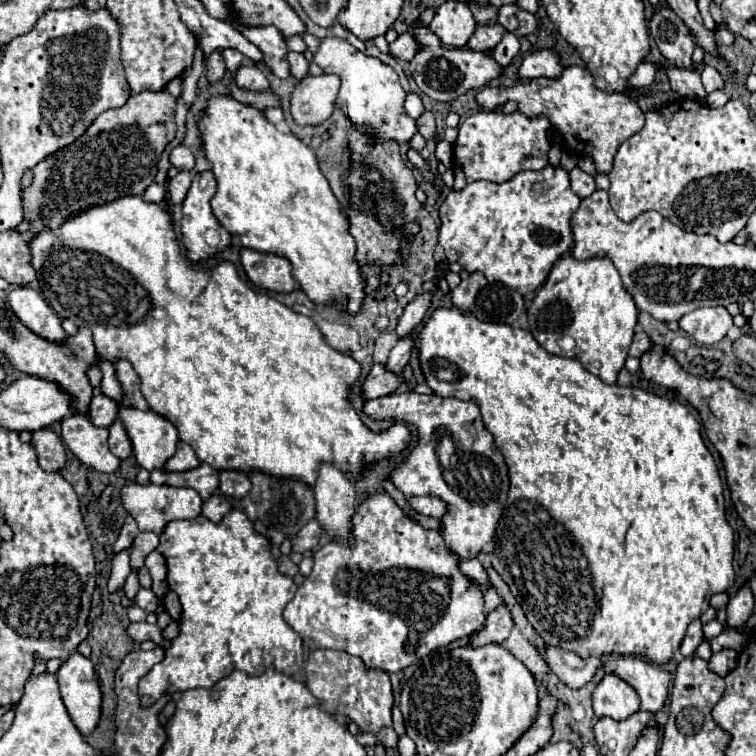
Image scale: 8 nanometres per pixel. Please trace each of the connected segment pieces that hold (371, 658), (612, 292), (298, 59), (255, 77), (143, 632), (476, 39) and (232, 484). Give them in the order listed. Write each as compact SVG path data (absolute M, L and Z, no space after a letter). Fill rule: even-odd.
M372 494L368 496L356 510L354 518L352 518L352 540L354 544L344 548L338 540L332 540L324 546L320 546L316 552L314 552L314 568L310 572L310 576L304 578L302 586L298 586L296 590L296 596L288 602L288 606L284 608L284 620L288 622L288 626L300 634L302 642L310 648L310 650L342 650L342 652L348 652L352 656L358 656L366 668L378 668L378 670L384 670L388 674L392 672L400 672L404 670L406 666L414 664L416 660L420 660L422 656L430 654L432 650L440 648L440 646L446 646L454 640L460 640L460 638L466 638L470 634L476 634L478 630L482 630L484 622L486 622L486 612L484 612L484 592L480 588L480 584L476 580L472 580L470 576L466 576L462 570L460 570L460 558L458 554L450 552L440 536L438 530L426 530L422 528L422 524L418 524L416 520L412 520L398 504L394 498L390 498L388 494Z
M566 252L554 262L546 282L536 290L526 316L530 332L542 348L556 356L578 358L588 372L596 374L606 384L614 384L634 336L638 308L630 292L622 286L622 278L610 258L594 256L576 260L572 252ZM564 336L576 342L570 352L560 348L560 338Z
M288 52L288 64L292 66L292 76L294 78L304 78L306 74L308 74L308 60L302 56L302 54L298 54L298 52Z
M248 64L236 72L236 84L246 90L270 90L268 78L258 70L258 66Z
M140 622L140 624L130 624L128 626L128 636L136 642L146 642L152 640L156 646L164 646L166 640L162 636L162 630L156 624L148 624L148 622Z
M494 24L494 26L478 26L472 34L472 38L468 40L468 48L470 50L492 50L504 36L504 28L500 24Z
M220 470L220 490L230 496L230 498L242 498L248 494L250 490L250 480L248 474L240 472L240 470Z

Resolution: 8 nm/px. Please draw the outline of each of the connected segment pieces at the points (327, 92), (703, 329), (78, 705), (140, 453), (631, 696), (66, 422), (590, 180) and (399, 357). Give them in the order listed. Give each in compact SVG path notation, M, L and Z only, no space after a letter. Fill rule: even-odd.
M322 74L318 78L306 76L292 94L292 116L298 124L320 124L336 108L340 78L336 74Z
M724 306L698 308L680 320L680 330L696 340L700 346L710 346L720 342L732 326L732 316Z
M74 654L60 666L56 676L72 722L88 738L96 730L102 712L102 692L92 662L82 654Z
M120 404L120 420L124 422L134 446L134 458L138 466L152 470L164 470L166 462L174 456L178 444L178 430L174 424L156 412L124 408Z
M606 674L602 678L592 694L592 702L598 718L608 716L614 720L626 720L630 714L640 710L640 698L636 690L614 674Z
M80 414L62 420L62 440L78 460L98 472L112 474L120 468L120 460L108 450L108 428L98 428Z
M574 168L570 172L570 184L572 184L572 190L580 196L580 198L586 198L590 196L594 190L596 190L596 184L594 184L594 176L586 174L582 168Z
M402 338L390 352L388 360L386 360L386 370L390 370L392 374L402 374L404 366L410 360L410 350L414 348L412 338Z

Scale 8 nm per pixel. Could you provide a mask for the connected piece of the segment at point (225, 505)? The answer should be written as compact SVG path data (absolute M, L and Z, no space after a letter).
M212 494L204 504L202 504L202 516L206 516L212 522L220 522L226 512L232 510L230 500L224 494Z

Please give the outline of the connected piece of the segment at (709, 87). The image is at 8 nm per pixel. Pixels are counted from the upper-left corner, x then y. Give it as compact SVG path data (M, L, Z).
M706 66L704 72L702 72L702 84L706 88L706 94L710 94L714 90L722 90L724 88L724 78L716 68Z

